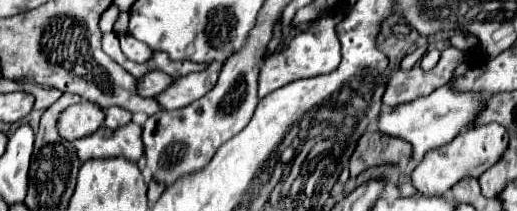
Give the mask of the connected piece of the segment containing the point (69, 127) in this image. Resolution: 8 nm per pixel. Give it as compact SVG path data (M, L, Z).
M83 100L79 104L73 104L73 106L65 108L59 114L57 130L59 130L61 138L71 142L71 140L89 136L95 130L99 130L103 120L105 120L105 110L99 108L97 104L89 102L89 100Z

